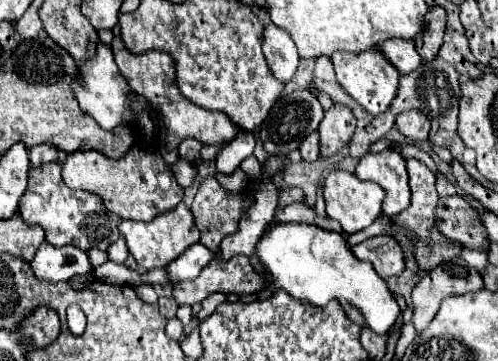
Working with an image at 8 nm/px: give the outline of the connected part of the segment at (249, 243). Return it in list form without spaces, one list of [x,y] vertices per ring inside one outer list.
[[[270,181],[258,183],[254,193],[254,205],[248,209],[248,215],[242,217],[240,227],[234,235],[226,237],[220,247],[220,257],[232,255],[252,255],[256,249],[258,239],[262,237],[266,225],[274,219],[278,191]]]

